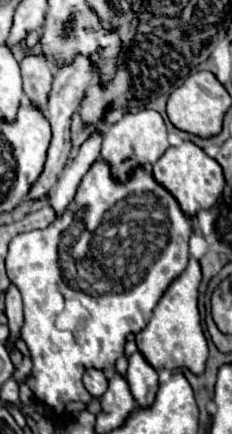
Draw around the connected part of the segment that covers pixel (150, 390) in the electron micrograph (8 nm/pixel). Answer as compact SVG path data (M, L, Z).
M135 352L129 358L129 370L127 370L125 380L131 388L131 394L137 406L149 408L157 396L159 378L157 378L157 372L145 362L145 358L139 352Z

